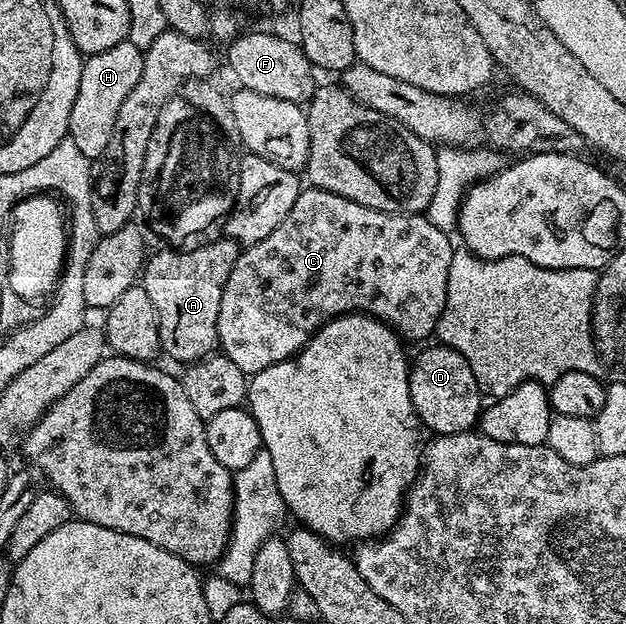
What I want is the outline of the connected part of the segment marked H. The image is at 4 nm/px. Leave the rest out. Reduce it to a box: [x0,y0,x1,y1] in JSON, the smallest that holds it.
[67,40,144,159]

